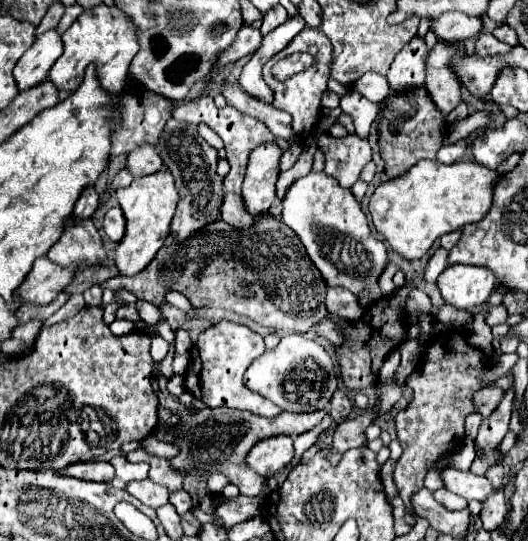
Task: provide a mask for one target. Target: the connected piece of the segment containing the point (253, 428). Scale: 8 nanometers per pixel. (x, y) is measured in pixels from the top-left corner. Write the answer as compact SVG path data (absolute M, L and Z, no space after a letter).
M154 364L152 374L154 374L152 384L154 384L154 390L160 398L160 406L168 408L172 412L178 412L182 416L182 426L172 428L172 432L178 436L176 444L180 446L180 454L176 458L172 458L170 464L176 466L182 472L182 476L186 476L190 472L204 474L204 476L214 474L214 472L222 472L222 474L230 476L232 484L236 484L244 496L258 496L264 490L262 476L258 476L254 470L246 470L246 454L250 452L250 448L268 436L304 434L304 432L312 430L312 426L316 426L326 414L326 412L308 412L308 414L282 412L276 418L260 418L260 416L254 416L250 412L230 410L230 408L208 408L208 410L188 412L178 402L178 398L168 394L166 378L158 372L158 364Z

